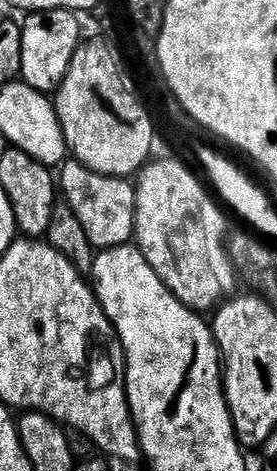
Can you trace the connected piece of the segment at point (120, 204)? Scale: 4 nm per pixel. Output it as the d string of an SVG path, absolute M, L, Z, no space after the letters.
M73 158L67 159L60 168L60 196L70 207L72 214L84 226L88 242L95 250L120 248L134 240L134 223L136 222L135 185L121 176L105 176L88 170Z

